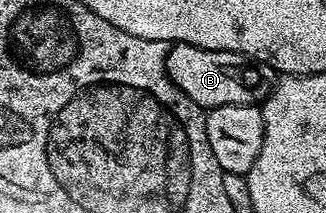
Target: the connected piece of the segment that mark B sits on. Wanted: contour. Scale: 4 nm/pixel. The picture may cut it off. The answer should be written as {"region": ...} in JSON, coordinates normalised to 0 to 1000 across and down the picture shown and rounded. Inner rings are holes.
{"region":[[[531,202],[518,221],[509,347],[528,371],[534,404],[546,404],[558,441],[571,441],[571,460],[629,516],[721,488],[794,493],[822,465],[840,390],[840,324],[825,300],[788,296],[776,310],[736,244],[610,225],[592,207]]]}

